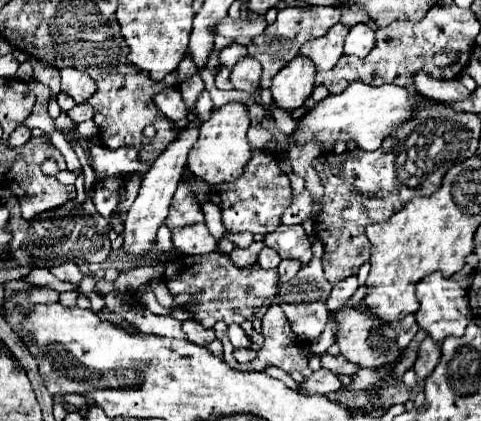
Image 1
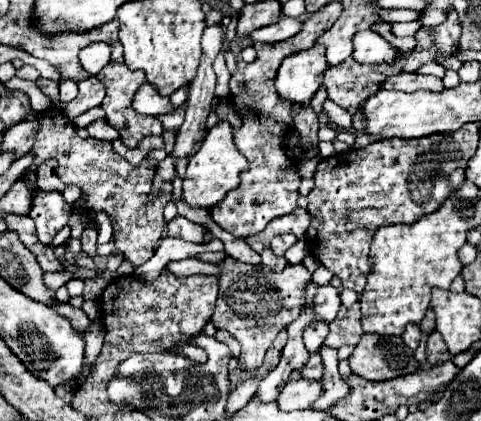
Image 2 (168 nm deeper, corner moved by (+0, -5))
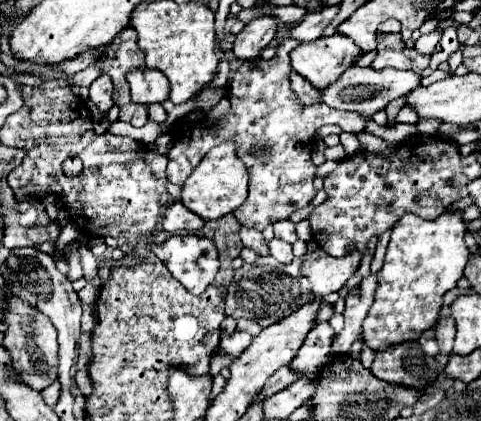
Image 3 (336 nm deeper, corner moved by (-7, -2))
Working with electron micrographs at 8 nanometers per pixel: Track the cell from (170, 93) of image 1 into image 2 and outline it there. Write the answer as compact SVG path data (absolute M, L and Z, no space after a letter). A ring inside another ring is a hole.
M143 84L137 90L137 96L133 98L133 108L141 114L151 114L151 116L161 116L161 114L171 114L175 112L169 96L161 96L157 92L157 88L153 88L151 84Z

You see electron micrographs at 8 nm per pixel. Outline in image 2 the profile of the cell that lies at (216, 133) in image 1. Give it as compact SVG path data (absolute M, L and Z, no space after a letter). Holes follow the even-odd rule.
M217 122L213 128L207 130L207 136L201 144L201 148L197 150L197 154L193 154L189 158L187 164L187 174L183 178L183 200L189 206L195 208L211 208L213 204L221 202L223 196L237 188L239 174L249 170L249 162L247 158L239 152L239 148L235 146L235 138L233 138L233 126L229 122Z

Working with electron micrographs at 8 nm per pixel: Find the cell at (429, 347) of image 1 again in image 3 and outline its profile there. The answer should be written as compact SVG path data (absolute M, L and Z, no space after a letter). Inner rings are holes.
M448 315L448 317L442 317L436 325L436 341L440 345L440 353L448 355L452 353L452 345L454 345L454 335L456 335L456 327L454 327L454 319Z

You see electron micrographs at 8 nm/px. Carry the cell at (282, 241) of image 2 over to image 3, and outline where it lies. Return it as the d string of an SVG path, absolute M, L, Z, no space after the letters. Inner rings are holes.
M282 219L282 221L276 221L274 223L274 235L278 239L284 239L288 243L294 243L298 237L296 237L296 231L294 231L294 223L290 219Z

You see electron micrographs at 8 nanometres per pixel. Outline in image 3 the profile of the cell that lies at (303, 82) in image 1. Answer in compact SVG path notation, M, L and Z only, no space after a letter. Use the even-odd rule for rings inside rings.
M334 33L310 43L300 43L292 49L292 69L306 77L316 89L336 81L348 67L352 67L364 51L346 35Z

